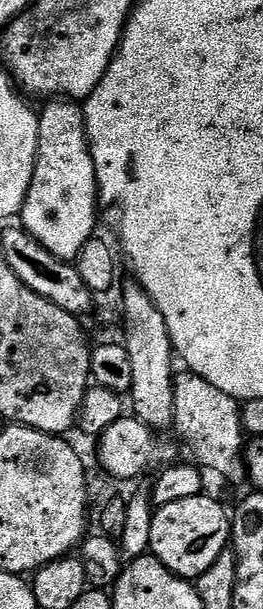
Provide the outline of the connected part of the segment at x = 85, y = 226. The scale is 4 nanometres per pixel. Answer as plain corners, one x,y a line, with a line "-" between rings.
54,99
46,110
38,113
39,147
35,159
35,173
30,191
20,214
21,228
33,235
52,255
61,261
73,262
91,237
95,236
94,224
98,221
98,176
90,154
90,142
86,140
86,118
81,104
70,99

